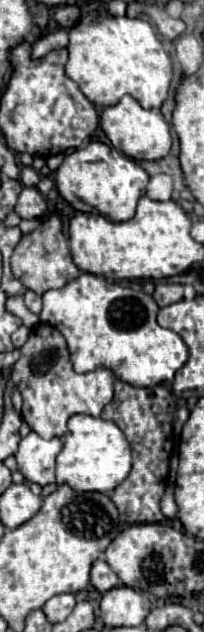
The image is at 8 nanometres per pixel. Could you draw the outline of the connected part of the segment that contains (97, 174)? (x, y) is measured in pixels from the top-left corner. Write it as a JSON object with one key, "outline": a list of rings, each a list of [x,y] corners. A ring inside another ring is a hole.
{"outline":[[[91,142],[87,148],[65,156],[55,172],[55,186],[59,194],[81,212],[97,212],[113,222],[133,218],[139,198],[145,194],[149,174],[129,156],[109,148],[103,142]]]}

